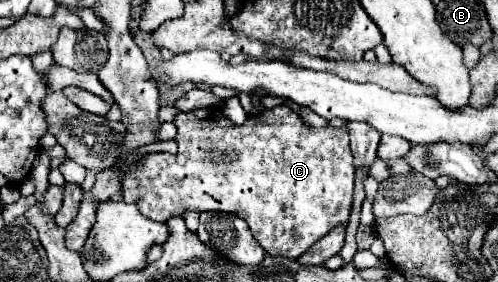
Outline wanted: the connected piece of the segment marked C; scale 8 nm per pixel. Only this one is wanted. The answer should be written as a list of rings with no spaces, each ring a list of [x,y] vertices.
[[[213,106],[179,112],[173,124],[177,126],[177,154],[149,154],[123,180],[123,200],[137,204],[143,216],[167,222],[169,216],[183,216],[183,212],[189,210],[231,212],[247,222],[255,240],[267,254],[293,260],[299,258],[311,244],[327,236],[329,230],[347,224],[351,214],[355,168],[345,126],[307,126],[289,106],[275,106],[259,114],[249,114],[241,126],[231,124],[221,110]]]

